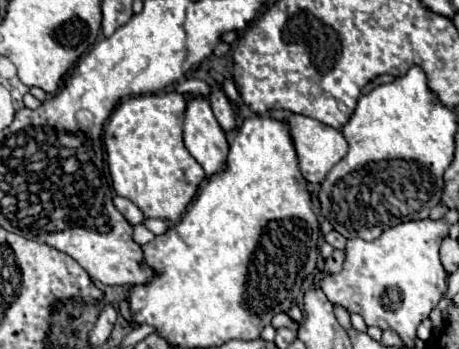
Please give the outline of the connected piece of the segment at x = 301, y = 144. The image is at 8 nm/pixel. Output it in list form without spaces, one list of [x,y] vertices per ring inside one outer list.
[[[291,115],[287,119],[289,127],[291,127],[291,135],[293,135],[293,143],[295,143],[295,151],[299,157],[299,169],[303,171],[301,175],[309,181],[309,183],[323,183],[327,173],[331,171],[331,167],[335,163],[339,163],[345,155],[347,155],[347,141],[343,137],[343,133],[339,129],[331,129],[329,125],[323,125],[317,119],[305,117],[305,115]]]

